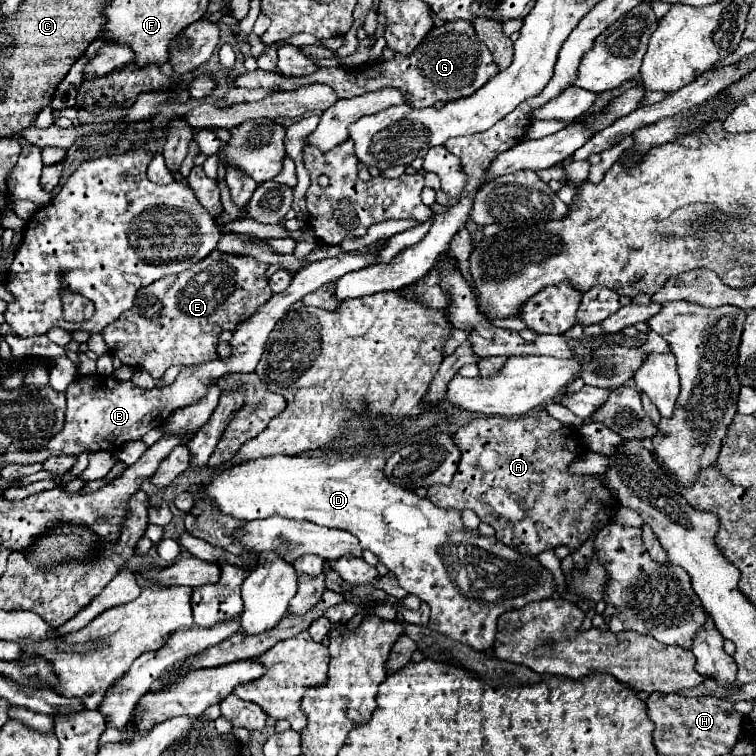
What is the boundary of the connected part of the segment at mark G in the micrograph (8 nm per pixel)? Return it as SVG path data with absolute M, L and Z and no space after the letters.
M454 21L446 23L442 27L434 27L430 35L414 49L410 57L396 55L390 61L376 61L376 63L364 63L362 67L356 69L342 69L342 67L320 67L314 75L308 77L286 77L280 73L268 73L262 69L248 71L240 75L234 83L236 87L246 87L246 89L256 89L256 87L276 87L280 91L290 91L306 83L326 83L330 85L340 99L348 97L358 97L368 91L378 91L382 87L398 87L408 93L408 103L412 107L432 107L436 101L458 101L464 97L474 95L490 77L498 73L498 67L492 61L492 55L488 47L478 39L474 33L474 27L468 21Z

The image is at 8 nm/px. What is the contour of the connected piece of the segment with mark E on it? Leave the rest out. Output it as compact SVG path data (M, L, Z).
M214 251L208 257L204 257L198 265L194 265L194 269L188 269L174 277L164 277L154 281L146 289L138 291L132 309L128 309L124 317L118 317L116 323L110 323L102 331L108 351L116 355L122 361L122 365L148 371L154 379L160 379L164 371L172 365L196 367L214 361L218 357L216 353L218 333L224 329L234 331L238 321L250 317L258 309L258 305L262 305L266 299L272 297L272 289L264 277L266 269L268 265L262 265L256 259Z

